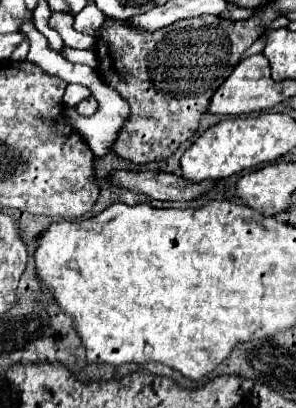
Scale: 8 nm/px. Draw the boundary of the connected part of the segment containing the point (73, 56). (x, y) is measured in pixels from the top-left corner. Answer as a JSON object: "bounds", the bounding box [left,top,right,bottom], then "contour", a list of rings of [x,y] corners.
{"bounds":[61,46,99,69],"contour":[[[63,46],[61,52],[63,52],[63,56],[72,63],[86,64],[93,69],[97,69],[99,66],[99,61],[94,51],[72,49]]]}

